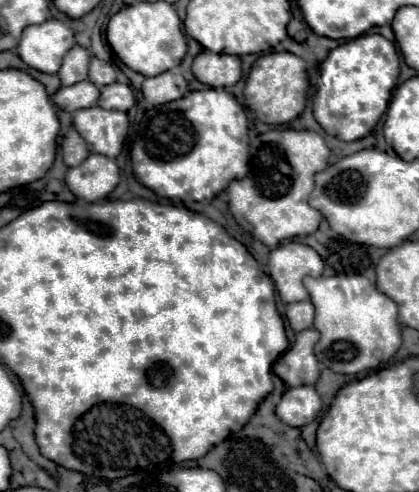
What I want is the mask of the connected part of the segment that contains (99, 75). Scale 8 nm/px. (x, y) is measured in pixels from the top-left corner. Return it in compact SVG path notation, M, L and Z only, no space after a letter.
M92 57L90 61L90 73L88 73L88 79L96 85L96 87L102 87L102 85L110 85L116 81L116 71L110 63L98 59L98 57Z

